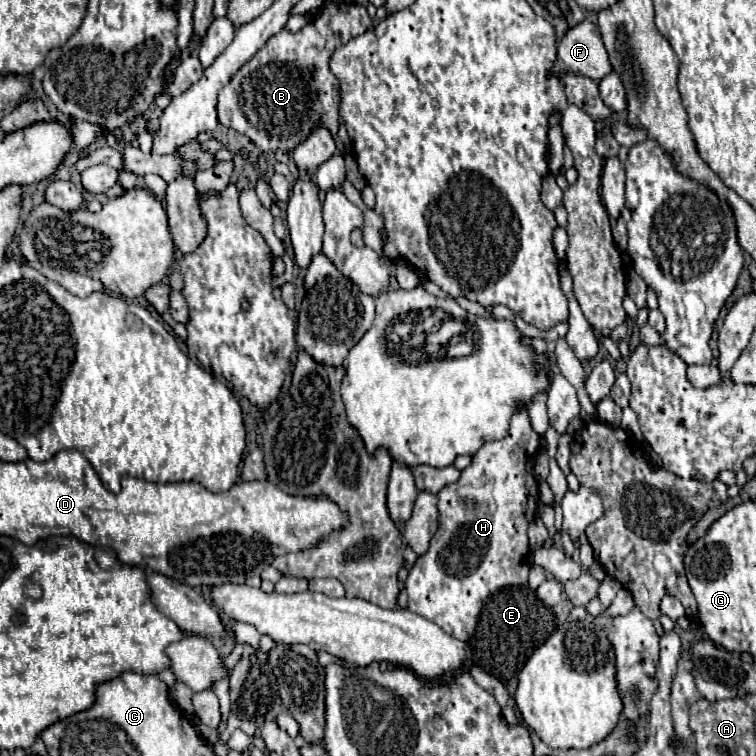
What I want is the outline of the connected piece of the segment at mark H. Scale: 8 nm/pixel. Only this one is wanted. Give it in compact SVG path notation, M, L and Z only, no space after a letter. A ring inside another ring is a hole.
M520 410L510 420L508 436L502 440L486 442L472 456L472 464L466 470L462 470L462 476L454 484L448 484L438 492L440 526L432 536L428 552L418 558L418 562L406 578L408 610L438 624L446 634L462 642L466 642L472 636L484 600L490 594L494 594L500 588L524 586L528 582L528 572L532 566L528 526L532 522L532 516L526 512L526 506L538 504L538 484L532 474L538 454L538 442L540 438L530 426L528 412Z

